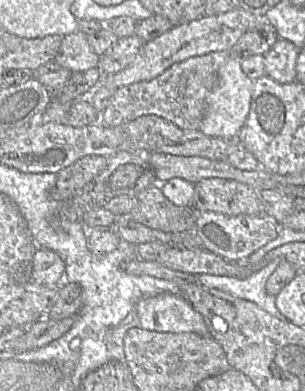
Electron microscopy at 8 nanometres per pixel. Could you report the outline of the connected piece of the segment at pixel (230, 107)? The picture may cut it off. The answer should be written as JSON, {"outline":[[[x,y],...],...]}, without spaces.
{"outline":[[[230,56],[218,70],[217,81],[207,97],[205,116],[199,126],[202,133],[224,139],[237,138],[250,109],[254,80],[241,69],[241,61]]]}

